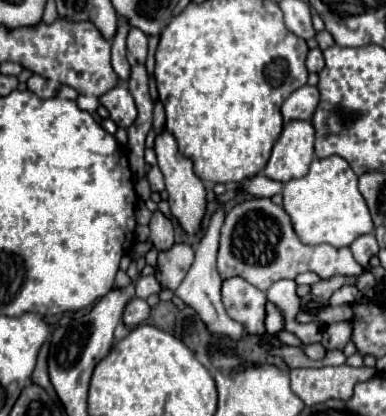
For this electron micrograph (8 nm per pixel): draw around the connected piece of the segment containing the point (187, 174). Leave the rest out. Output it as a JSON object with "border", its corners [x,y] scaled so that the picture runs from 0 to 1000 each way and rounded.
{"border":[[[422,315],[417,325],[407,325],[402,334],[402,368],[407,368],[407,397],[427,425],[427,450],[438,464],[438,493],[443,493],[443,517],[464,531],[464,541],[474,546],[474,555],[484,565],[510,565],[521,555],[521,531],[536,512],[536,459],[526,435],[500,416],[500,392],[490,382],[479,382],[464,363],[459,363],[459,344],[448,334],[448,325],[438,325],[433,315]]]}

